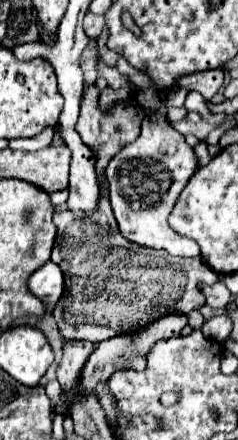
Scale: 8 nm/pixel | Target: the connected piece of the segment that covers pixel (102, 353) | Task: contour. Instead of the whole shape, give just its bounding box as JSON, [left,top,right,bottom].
[84,315,186,393]

